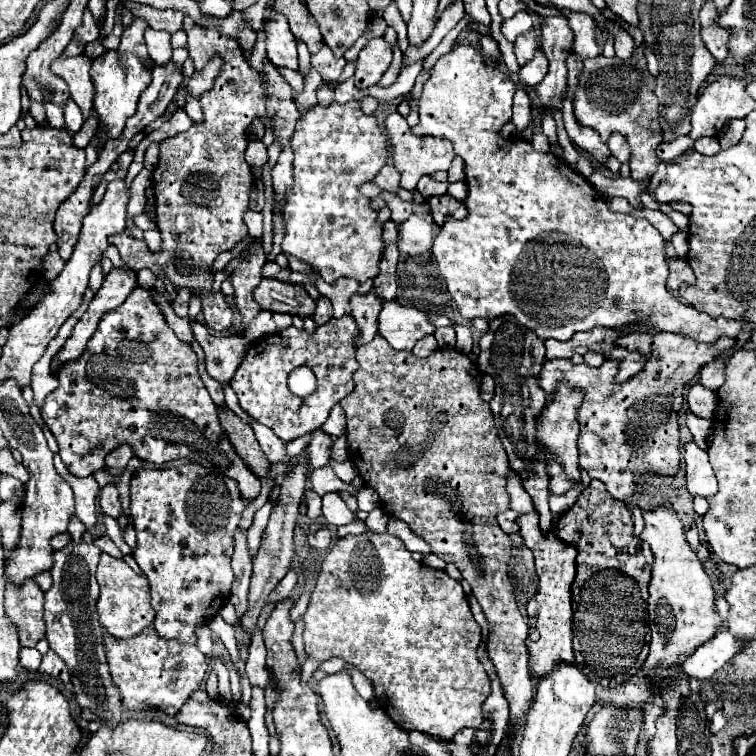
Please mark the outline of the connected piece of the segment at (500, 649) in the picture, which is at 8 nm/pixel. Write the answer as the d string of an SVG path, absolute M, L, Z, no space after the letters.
M379 334L369 344L357 348L357 362L359 368L353 372L355 388L339 402L347 416L349 460L355 464L365 484L379 494L381 508L389 516L407 522L409 528L433 548L433 554L455 564L461 576L471 584L489 622L489 658L509 702L511 736L517 738L533 700L533 680L529 676L529 654L525 648L529 626L517 608L513 586L507 576L511 540L495 520L499 512L509 510L505 480L511 468L491 408L479 396L479 374L475 372L475 364L455 348L437 348L431 356L417 358L413 352L393 350Z

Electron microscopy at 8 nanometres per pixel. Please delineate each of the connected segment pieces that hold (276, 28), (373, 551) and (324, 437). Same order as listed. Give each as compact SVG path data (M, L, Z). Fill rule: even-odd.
M269 8L271 20L265 26L265 44L267 44L267 58L273 62L277 68L291 68L299 70L297 62L297 44L295 36L289 30L289 24L285 16L273 12Z
M365 530L363 534L357 536L345 536L339 538L335 542L335 546L327 552L327 556L321 562L321 570L319 570L319 578L317 578L317 586L311 594L309 600L309 608L305 612L305 630L303 630L303 640L305 640L305 664L303 664L303 672L301 672L301 680L307 684L311 680L311 674L321 666L321 662L339 656L343 660L347 660L349 664L357 666L371 682L373 682L373 690L375 690L375 700L379 702L381 710L385 710L391 720L401 726L403 730L411 732L423 732L429 736L439 736L441 740L451 740L459 730L463 728L479 728L483 722L483 702L487 700L489 692L491 692L491 682L489 676L483 668L483 664L477 658L477 648L479 648L479 640L481 640L481 626L475 622L471 610L469 610L469 602L465 598L465 592L461 588L461 584L453 578L447 576L445 570L433 570L429 566L423 566L421 562L413 560L411 552L405 548L405 544L393 536L393 534L377 534L371 530Z
M317 430L317 434L313 434L311 444L307 448L307 458L309 458L313 468L321 468L321 466L329 464L331 446L333 446L333 440L331 440L331 436L327 432Z

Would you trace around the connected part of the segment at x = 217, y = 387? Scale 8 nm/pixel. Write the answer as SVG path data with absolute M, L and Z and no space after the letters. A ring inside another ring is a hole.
M193 342L193 350L195 350L195 354L197 354L199 360L199 366L198 366L199 374L213 402L215 403L217 408L225 407L226 404L225 404L225 398L222 386L215 379L211 378L207 374L205 370L204 352L203 350L201 350L201 346L199 346L197 342Z

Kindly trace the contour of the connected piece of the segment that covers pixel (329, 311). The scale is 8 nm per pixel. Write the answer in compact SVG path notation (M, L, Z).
M321 296L317 300L317 310L315 310L315 316L313 316L315 326L321 326L321 324L329 322L331 318L333 318L333 306L331 306L331 302L325 296Z

